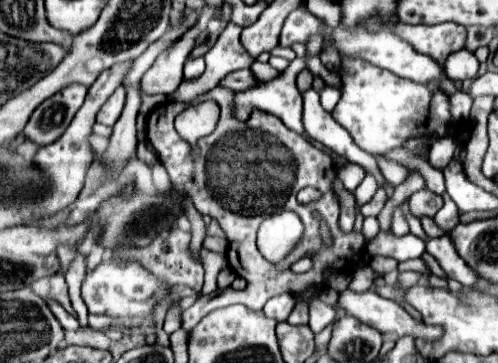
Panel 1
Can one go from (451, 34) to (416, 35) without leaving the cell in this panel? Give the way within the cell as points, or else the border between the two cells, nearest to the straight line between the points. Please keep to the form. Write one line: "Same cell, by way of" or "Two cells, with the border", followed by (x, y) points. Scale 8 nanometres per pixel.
Same cell, by way of (435, 34)

